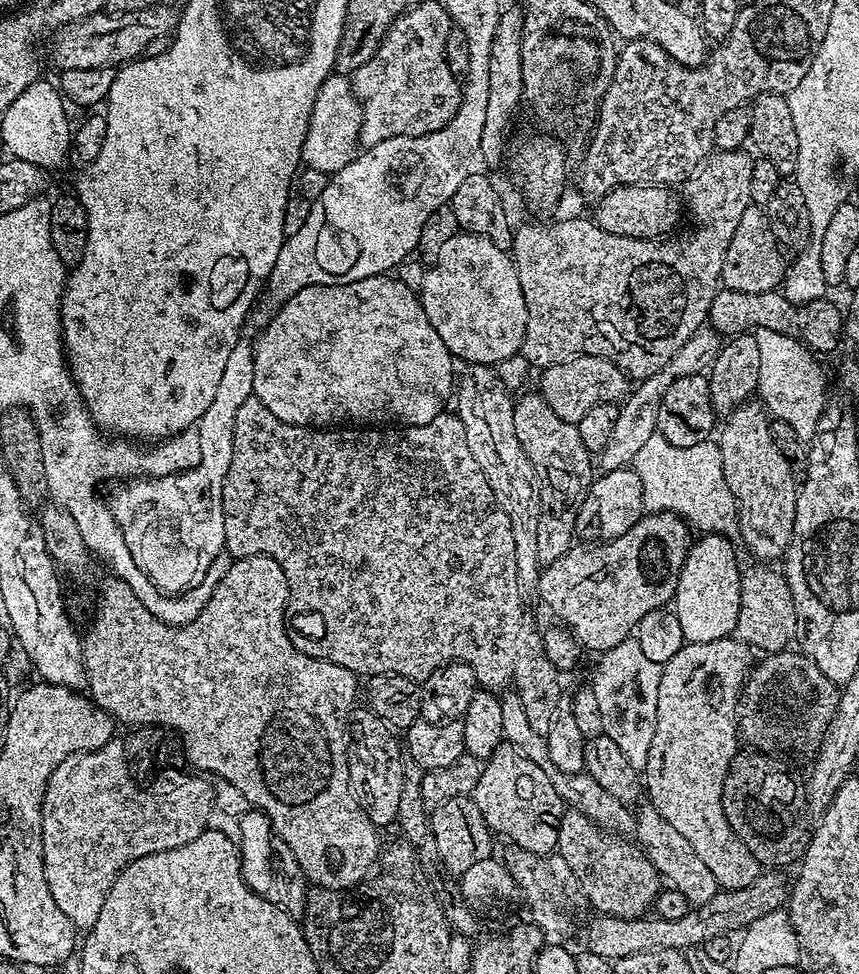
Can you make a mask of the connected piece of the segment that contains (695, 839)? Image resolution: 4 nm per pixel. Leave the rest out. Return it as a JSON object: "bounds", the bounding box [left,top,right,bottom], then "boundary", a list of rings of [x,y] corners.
{"bounds":[642,638,762,890],"boundary":[[[725,638],[714,642],[685,643],[662,665],[654,742],[650,742],[650,758],[646,758],[646,766],[642,769],[642,788],[645,793],[648,791],[647,803],[653,804],[662,818],[666,818],[666,822],[670,822],[670,826],[674,826],[674,830],[694,846],[694,854],[702,858],[710,874],[714,874],[717,885],[724,890],[742,890],[742,886],[750,886],[750,882],[762,874],[761,864],[750,850],[746,850],[746,842],[734,834],[722,810],[722,782],[738,754],[738,699],[754,664],[752,655],[748,645],[735,638]]]}

